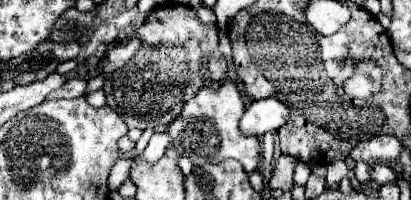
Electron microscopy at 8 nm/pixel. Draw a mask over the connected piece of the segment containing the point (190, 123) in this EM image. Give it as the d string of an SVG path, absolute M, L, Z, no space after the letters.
M205 62L201 66L201 74L205 76L205 86L185 102L183 112L175 122L167 126L167 134L171 136L171 148L189 158L195 166L199 164L219 164L225 158L235 158L243 164L245 172L253 172L259 168L259 140L255 136L247 136L239 130L239 120L245 112L245 102L237 84L231 78L223 78L219 88L211 88L211 78L207 78Z

